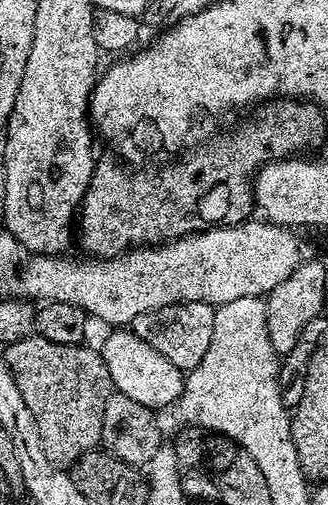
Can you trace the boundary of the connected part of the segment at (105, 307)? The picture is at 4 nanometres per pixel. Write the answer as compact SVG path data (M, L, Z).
M248 219L241 225L225 225L214 229L205 229L201 233L192 233L190 237L178 237L175 241L168 241L158 247L136 247L128 249L126 253L119 257L101 257L98 259L83 259L87 261L70 261L67 255L35 255L30 259L24 260L21 268L17 273L17 285L19 281L18 292L24 298L30 299L35 303L46 303L48 301L56 301L57 303L69 303L73 307L81 307L92 318L95 317L105 324L111 325L107 327L127 327L133 319L137 319L137 315L145 315L154 309L161 307L169 307L170 305L179 305L182 301L196 301L197 303L209 303L216 307L225 303L233 303L233 299L245 299L246 297L262 297L266 298L268 293L273 291L273 287L277 287L277 283L285 283L285 279L289 279L289 275L293 275L293 271L297 271L297 267L305 261L312 260L311 245L307 241L302 241L298 237L298 232L292 231L290 228L281 225L272 225L266 219Z

